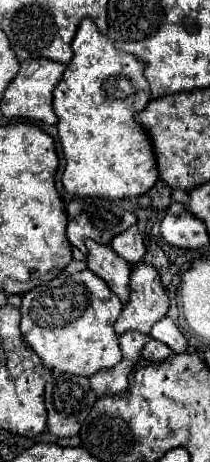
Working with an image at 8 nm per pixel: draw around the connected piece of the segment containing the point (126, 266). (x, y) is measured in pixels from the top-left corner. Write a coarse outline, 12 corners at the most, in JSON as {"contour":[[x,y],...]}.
{"contour":[[86,241],[88,269],[126,303],[130,263],[110,245]]}

